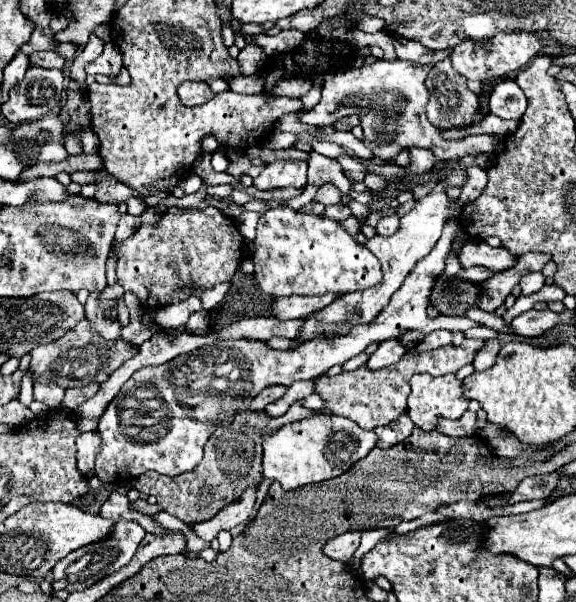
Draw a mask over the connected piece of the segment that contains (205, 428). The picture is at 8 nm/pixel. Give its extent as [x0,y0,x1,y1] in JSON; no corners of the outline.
[95,221,482,483]

